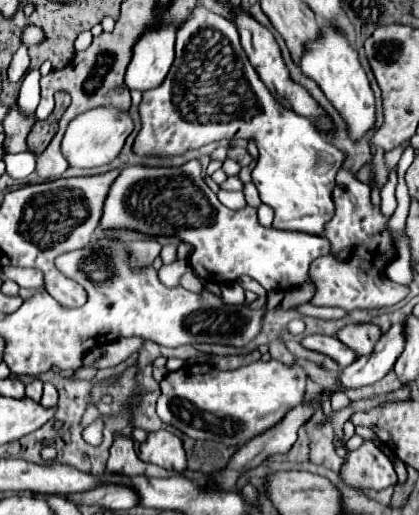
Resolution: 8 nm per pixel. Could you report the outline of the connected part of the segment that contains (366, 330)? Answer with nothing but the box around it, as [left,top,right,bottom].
[337,324,381,356]

